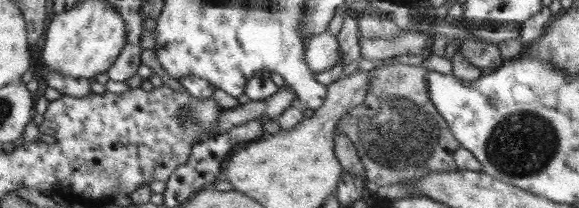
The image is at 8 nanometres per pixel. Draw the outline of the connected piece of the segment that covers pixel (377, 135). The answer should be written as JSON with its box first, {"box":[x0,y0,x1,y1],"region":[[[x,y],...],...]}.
{"box":[336,61,461,187],"region":[[[386,61],[382,67],[370,71],[370,89],[363,102],[344,113],[338,121],[336,132],[344,134],[356,148],[368,180],[378,187],[400,184],[400,181],[424,177],[431,171],[456,171],[454,152],[461,146],[448,128],[448,124],[430,100],[426,86],[428,70],[420,65],[404,65],[398,61]]]}

